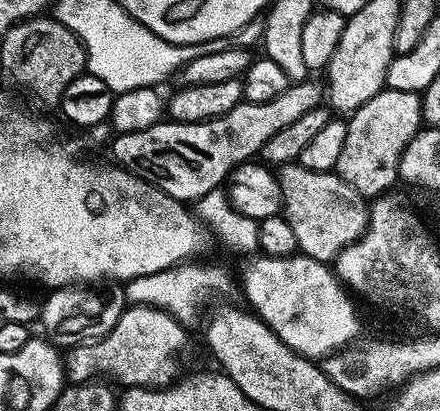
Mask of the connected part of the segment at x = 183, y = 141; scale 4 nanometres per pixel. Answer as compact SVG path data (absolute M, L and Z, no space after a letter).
M314 81L290 84L289 89L271 103L243 103L214 121L198 125L162 123L151 127L151 131L139 131L139 135L120 135L111 145L112 160L169 197L182 203L196 203L218 192L238 167L260 158L267 143L271 143L279 131L291 127L291 123L307 115L307 111L315 111L322 104L322 86L320 89Z

